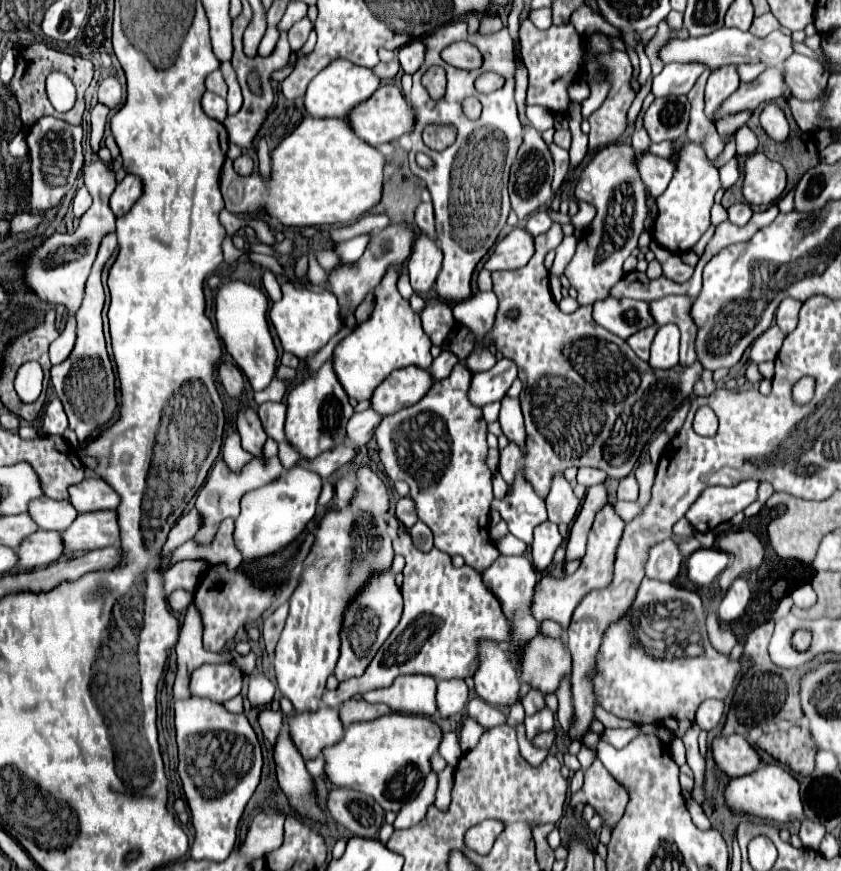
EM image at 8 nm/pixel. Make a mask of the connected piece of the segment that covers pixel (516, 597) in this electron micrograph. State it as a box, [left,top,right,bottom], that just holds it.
[483,556,537,652]

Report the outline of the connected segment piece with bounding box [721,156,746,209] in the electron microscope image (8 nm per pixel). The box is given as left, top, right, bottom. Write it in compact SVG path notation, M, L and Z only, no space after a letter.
M738 156L739 168L741 170L741 176L734 186L731 186L725 191L721 204L725 208L729 208L735 203L746 203L742 194L742 185L744 180L744 156Z

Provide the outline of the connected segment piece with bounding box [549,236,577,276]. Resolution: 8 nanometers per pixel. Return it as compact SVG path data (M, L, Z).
M565 236L563 242L559 244L557 248L557 256L555 256L555 262L551 266L551 276L563 276L567 264L571 262L571 258L575 256L575 246L577 246L577 240L575 236Z

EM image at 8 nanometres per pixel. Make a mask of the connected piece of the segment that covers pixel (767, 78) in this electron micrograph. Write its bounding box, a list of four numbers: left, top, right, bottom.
[717,68,785,120]

